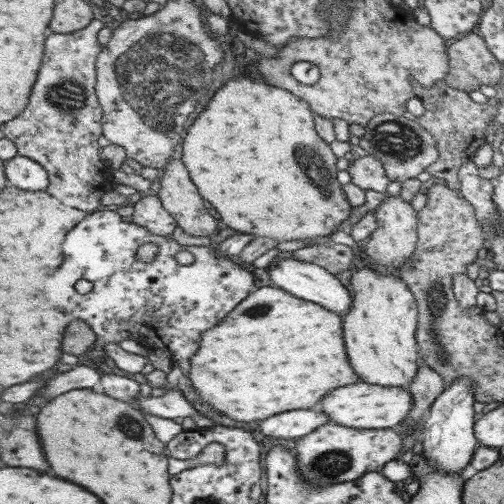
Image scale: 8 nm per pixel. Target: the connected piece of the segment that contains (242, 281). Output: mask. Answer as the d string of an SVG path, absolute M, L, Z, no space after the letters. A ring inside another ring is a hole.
M115 208L99 210L89 213L78 225L69 232L65 240L65 264L61 268L65 278L51 278L47 298L65 308L65 312L73 314L73 318L81 319L91 325L93 331L98 334L95 344L89 348L83 360L90 364L97 364L101 358L107 357L103 351L105 343L119 343L120 340L130 338L143 344L145 348L157 347L165 349L171 357L175 368L181 362L185 374L189 374L191 362L189 358L199 350L201 346L201 334L215 324L219 324L231 310L235 310L243 303L255 287L255 277L241 266L236 259L221 258L217 256L214 248L209 246L185 246L173 240L172 236L157 236L149 232L144 225L133 224L132 221L123 222ZM145 244L157 244L159 253L153 261L139 261L137 252ZM187 250L194 257L190 265L177 262L177 254ZM79 280L91 280L92 290L86 294L79 294L75 290L75 284Z

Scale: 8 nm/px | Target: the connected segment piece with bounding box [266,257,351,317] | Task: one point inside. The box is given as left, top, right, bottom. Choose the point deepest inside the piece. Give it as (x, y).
(311, 282)

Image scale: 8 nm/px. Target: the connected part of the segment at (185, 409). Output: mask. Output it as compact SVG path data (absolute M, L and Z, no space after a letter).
M177 388L169 391L167 395L161 397L152 397L138 395L137 409L144 415L159 416L160 418L179 418L190 417L195 423L195 430L200 432L207 431L209 428L216 426L214 419L201 416L187 400L185 396L178 392Z

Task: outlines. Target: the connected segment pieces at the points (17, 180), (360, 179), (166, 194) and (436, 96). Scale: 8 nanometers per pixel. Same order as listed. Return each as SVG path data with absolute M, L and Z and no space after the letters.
M17 155L6 161L5 170L11 186L26 191L45 191L50 186L48 169L27 156Z
M365 154L365 156L353 160L345 171L349 171L350 183L355 184L358 188L386 194L390 180L377 158Z
M171 156L169 164L162 169L159 177L161 188L158 195L162 198L165 208L172 213L177 224L191 236L215 236L219 230L219 222L209 214L203 196L199 194L198 187L192 182L192 175L181 156Z
M443 80L433 83L429 88L420 90L418 97L424 105L424 114L418 118L421 128L435 140L439 156L425 171L436 181L443 182L446 188L458 191L457 168L470 160L485 138L485 126L496 114L496 108L487 103L475 103L469 95L455 88Z

